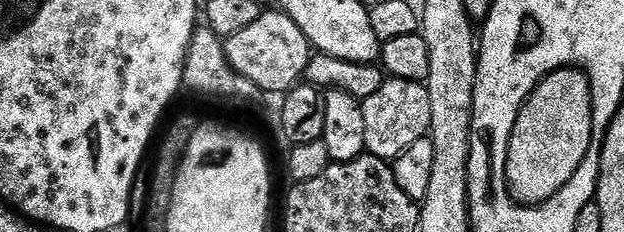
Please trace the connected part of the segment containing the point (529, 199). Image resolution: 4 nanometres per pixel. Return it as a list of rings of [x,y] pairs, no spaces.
[[[565,68],[547,74],[540,80],[532,93],[523,99],[520,111],[516,113],[516,123],[506,138],[504,178],[508,181],[508,193],[521,206],[539,206],[550,200],[578,172],[578,164],[586,160],[586,152],[593,149],[592,93],[583,70]]]

